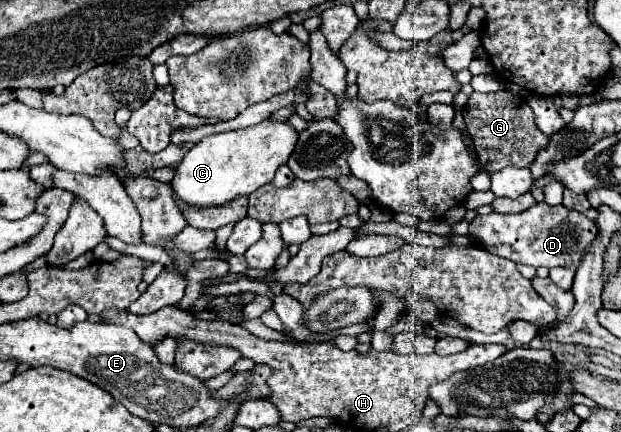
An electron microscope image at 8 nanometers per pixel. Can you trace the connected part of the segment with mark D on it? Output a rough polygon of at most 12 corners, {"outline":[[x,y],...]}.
{"outline":[[542,201],[468,235],[514,263],[576,271],[596,221]]}

